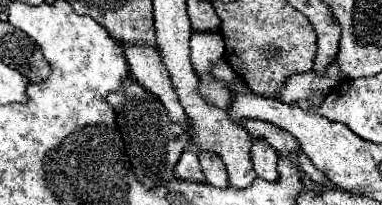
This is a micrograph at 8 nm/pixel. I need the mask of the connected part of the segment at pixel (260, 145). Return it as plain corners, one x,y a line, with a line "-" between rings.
255,139
253,147
251,147
251,161
253,161
253,169
257,173
257,177
265,179
265,181
275,181
277,179
277,153
265,145
265,141

